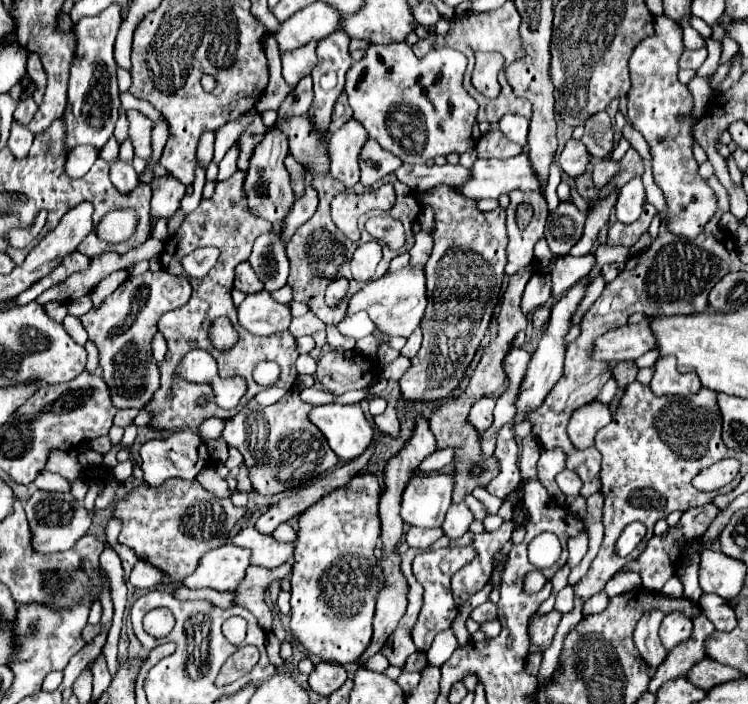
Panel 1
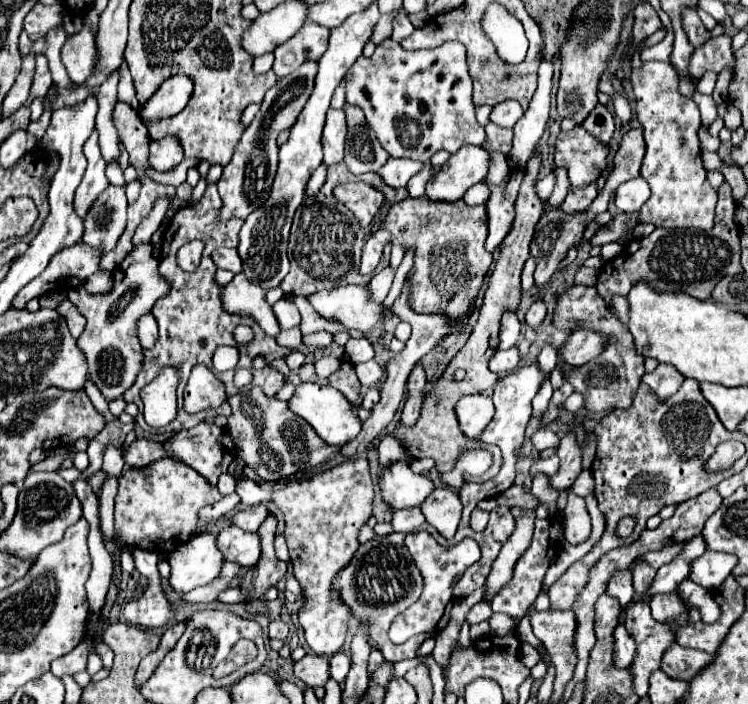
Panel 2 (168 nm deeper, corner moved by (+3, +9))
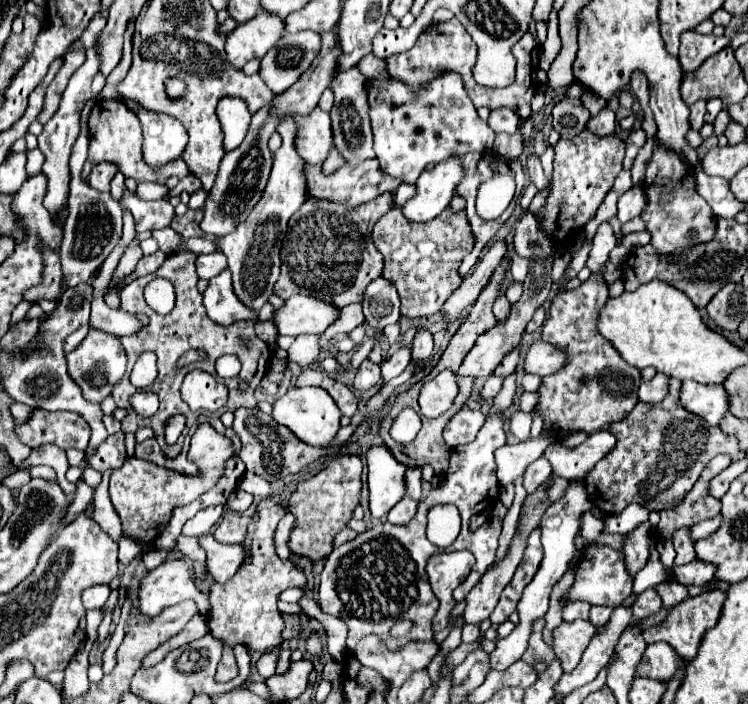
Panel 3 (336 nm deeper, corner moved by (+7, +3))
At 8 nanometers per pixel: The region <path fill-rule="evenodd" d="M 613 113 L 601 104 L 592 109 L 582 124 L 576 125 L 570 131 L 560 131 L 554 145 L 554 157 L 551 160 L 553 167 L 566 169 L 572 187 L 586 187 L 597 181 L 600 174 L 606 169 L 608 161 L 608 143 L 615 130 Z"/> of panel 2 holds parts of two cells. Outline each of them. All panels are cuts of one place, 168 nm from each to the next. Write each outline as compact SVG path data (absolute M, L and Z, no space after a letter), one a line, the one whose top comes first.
M601 104L592 109L591 114L583 121L582 127L598 141L608 144L615 130L613 113Z
M582 124L576 125L570 131L560 131L554 145L554 157L551 160L553 167L566 169L572 187L586 187L597 181L600 174L606 169L609 147L606 143L598 141L588 133Z

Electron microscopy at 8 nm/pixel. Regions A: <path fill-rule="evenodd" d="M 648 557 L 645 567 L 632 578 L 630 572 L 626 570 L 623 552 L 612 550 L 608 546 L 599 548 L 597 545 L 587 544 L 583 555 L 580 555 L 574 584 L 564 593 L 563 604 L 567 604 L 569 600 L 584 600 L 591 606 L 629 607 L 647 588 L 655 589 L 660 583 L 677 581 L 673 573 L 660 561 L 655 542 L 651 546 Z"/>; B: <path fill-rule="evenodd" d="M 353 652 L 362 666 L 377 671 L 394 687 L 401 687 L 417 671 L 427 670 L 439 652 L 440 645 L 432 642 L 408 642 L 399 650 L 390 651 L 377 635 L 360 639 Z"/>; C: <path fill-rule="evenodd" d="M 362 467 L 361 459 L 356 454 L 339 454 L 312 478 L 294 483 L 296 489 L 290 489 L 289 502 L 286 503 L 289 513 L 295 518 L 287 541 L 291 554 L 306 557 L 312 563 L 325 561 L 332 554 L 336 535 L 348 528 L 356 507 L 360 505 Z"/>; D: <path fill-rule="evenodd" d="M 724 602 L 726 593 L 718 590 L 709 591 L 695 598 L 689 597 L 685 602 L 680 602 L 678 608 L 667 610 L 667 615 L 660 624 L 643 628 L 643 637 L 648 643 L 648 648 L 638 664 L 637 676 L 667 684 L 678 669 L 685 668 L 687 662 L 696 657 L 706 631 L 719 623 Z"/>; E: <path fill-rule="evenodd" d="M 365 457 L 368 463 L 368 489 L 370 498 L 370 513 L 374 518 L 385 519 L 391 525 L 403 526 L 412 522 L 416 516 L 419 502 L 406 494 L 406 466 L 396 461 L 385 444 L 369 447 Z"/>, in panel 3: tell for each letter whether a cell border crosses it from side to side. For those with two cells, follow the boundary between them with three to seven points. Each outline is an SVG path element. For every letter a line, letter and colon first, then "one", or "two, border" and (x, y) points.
A: two, border (633, 578), (631, 580), (632, 591), (621, 605)
B: one
C: one
D: two, border (648, 644), (664, 641), (687, 661)
E: two, border (406, 496), (387, 513), (385, 519)

